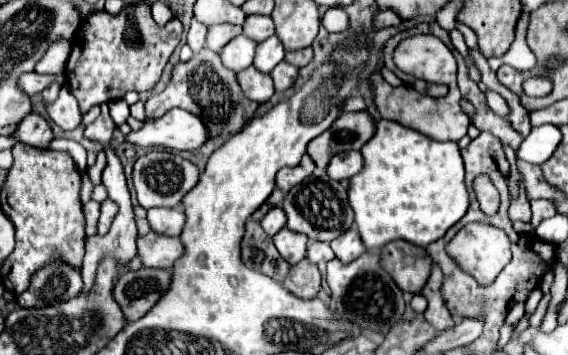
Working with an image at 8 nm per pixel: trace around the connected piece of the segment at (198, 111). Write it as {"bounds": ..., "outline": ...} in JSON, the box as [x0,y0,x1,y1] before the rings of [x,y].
{"bounds":[145,48,259,136],"outline":[[[203,48],[187,62],[175,64],[171,82],[167,84],[167,88],[161,94],[153,94],[145,102],[147,118],[159,118],[171,108],[185,108],[187,112],[201,118],[209,136],[237,134],[253,118],[257,106],[259,106],[257,102],[243,96],[241,86],[237,82],[237,74],[225,68],[219,54],[209,48]]]}

